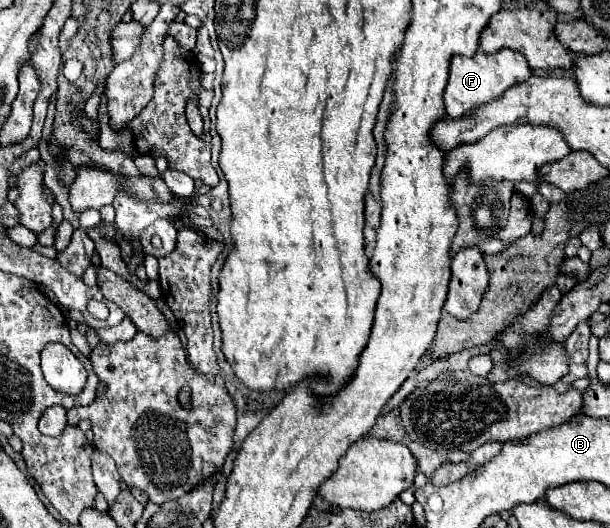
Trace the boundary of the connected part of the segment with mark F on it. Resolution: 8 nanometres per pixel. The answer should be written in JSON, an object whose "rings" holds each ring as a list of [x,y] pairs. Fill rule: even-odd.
{"rings":[[[503,48],[495,54],[485,54],[477,50],[475,56],[455,56],[451,58],[451,68],[449,68],[449,82],[445,86],[445,110],[449,118],[461,118],[467,114],[471,108],[481,106],[493,98],[499,98],[509,86],[515,86],[523,80],[531,78],[531,68],[525,60],[523,54]]]}

